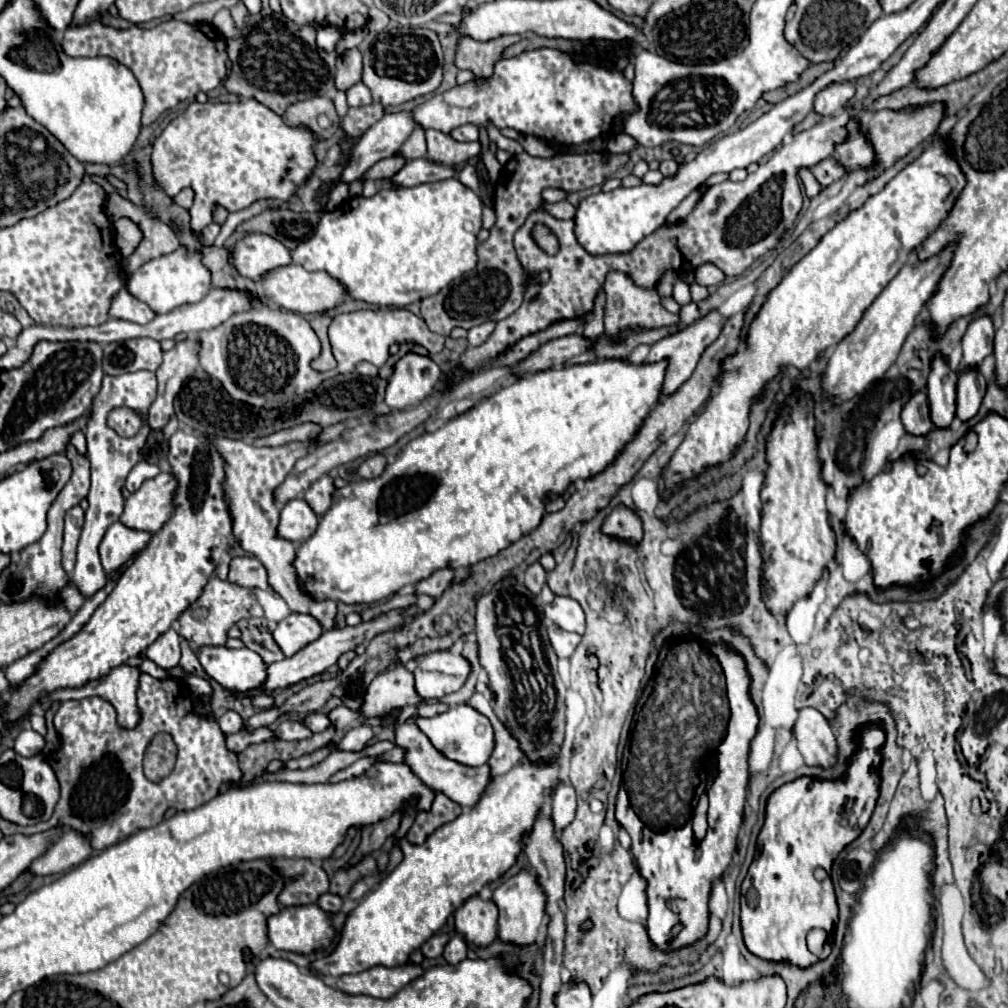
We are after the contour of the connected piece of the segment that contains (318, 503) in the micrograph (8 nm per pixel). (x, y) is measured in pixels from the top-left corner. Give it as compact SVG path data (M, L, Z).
M323 474L319 480L315 480L307 490L303 500L313 508L315 514L325 514L331 506L331 494L333 494L333 478L329 474Z

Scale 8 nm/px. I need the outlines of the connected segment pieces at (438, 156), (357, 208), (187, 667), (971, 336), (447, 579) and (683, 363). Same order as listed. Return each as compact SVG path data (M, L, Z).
M425 130L425 136L427 136L427 158L443 166L467 162L481 150L479 142L457 142L449 134L443 134L439 130Z
M457 178L419 184L413 188L395 188L391 182L381 182L381 188L373 198L355 196L345 200L337 210L325 212L317 224L315 236L299 244L299 248L291 252L291 260L293 264L301 264L305 270L325 270L345 286L347 296L353 300L403 308L437 294L451 280L475 268L481 208L483 204L477 194Z
M185 640L181 642L181 662L179 662L179 664L183 666L183 670L185 670L185 672L207 678L207 674L205 674L205 670L201 668L201 664L199 664L197 656L189 650L189 646L187 646L187 642L185 642Z
M991 316L975 318L963 336L963 360L959 370L981 366L983 358L993 352L993 320Z
M451 568L437 570L433 576L429 576L429 578L425 578L425 580L421 580L421 582L415 584L415 594L417 596L427 594L427 596L439 598L445 592L445 588L451 584L453 576L455 576L455 572Z
M709 312L705 318L697 320L689 328L685 328L685 330L669 336L669 338L663 338L661 342L657 342L657 344L651 346L647 358L643 360L645 364L655 364L655 360L667 360L667 372L665 372L663 392L661 392L663 398L671 396L671 392L677 392L677 388L683 386L691 378L691 374L693 374L693 370L695 370L695 366L697 366L703 350L719 336L723 324L725 324L725 318L721 318L719 312Z

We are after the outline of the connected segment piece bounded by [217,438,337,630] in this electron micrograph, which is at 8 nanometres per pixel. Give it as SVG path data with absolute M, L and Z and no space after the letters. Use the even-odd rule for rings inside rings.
M219 438L217 440L217 448L225 458L225 496L229 500L229 508L231 508L231 518L233 518L233 536L235 540L241 544L243 550L247 550L251 556L255 556L267 570L267 580L269 586L287 602L287 606L291 608L291 612L299 612L299 614L309 614L315 620L319 620L319 624L323 626L323 630L333 630L335 628L335 614L337 614L337 606L333 600L313 600L309 594L305 594L297 582L295 576L295 568L291 566L293 558L295 558L295 546L289 540L281 540L277 538L277 522L279 522L279 506L273 502L273 488L277 488L285 476L291 472L293 464L303 458L305 454L315 450L313 442L287 442L283 446L275 446L275 448L257 448L251 446L243 440L231 440L231 438Z

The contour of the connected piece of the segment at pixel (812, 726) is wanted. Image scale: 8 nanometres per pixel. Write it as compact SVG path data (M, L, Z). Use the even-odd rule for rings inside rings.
M801 708L793 726L793 738L805 764L829 768L837 760L837 744L827 718L815 708Z

